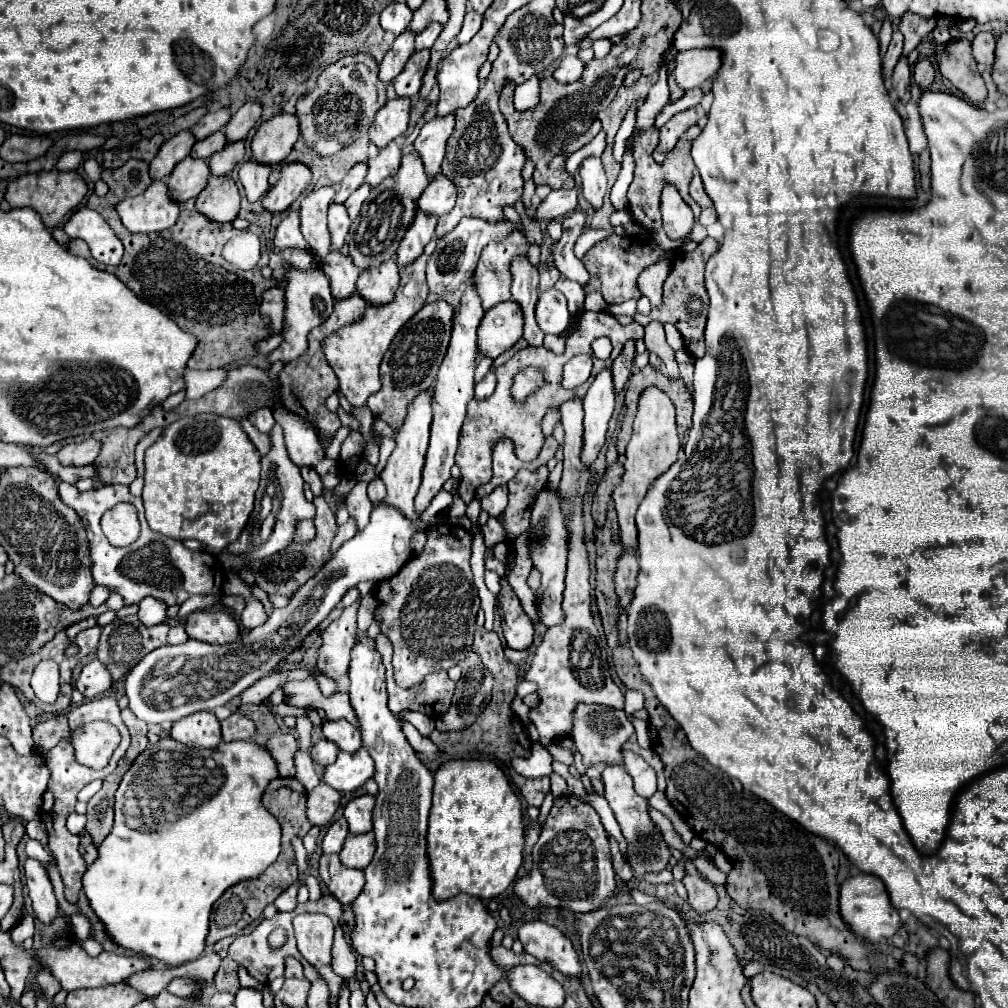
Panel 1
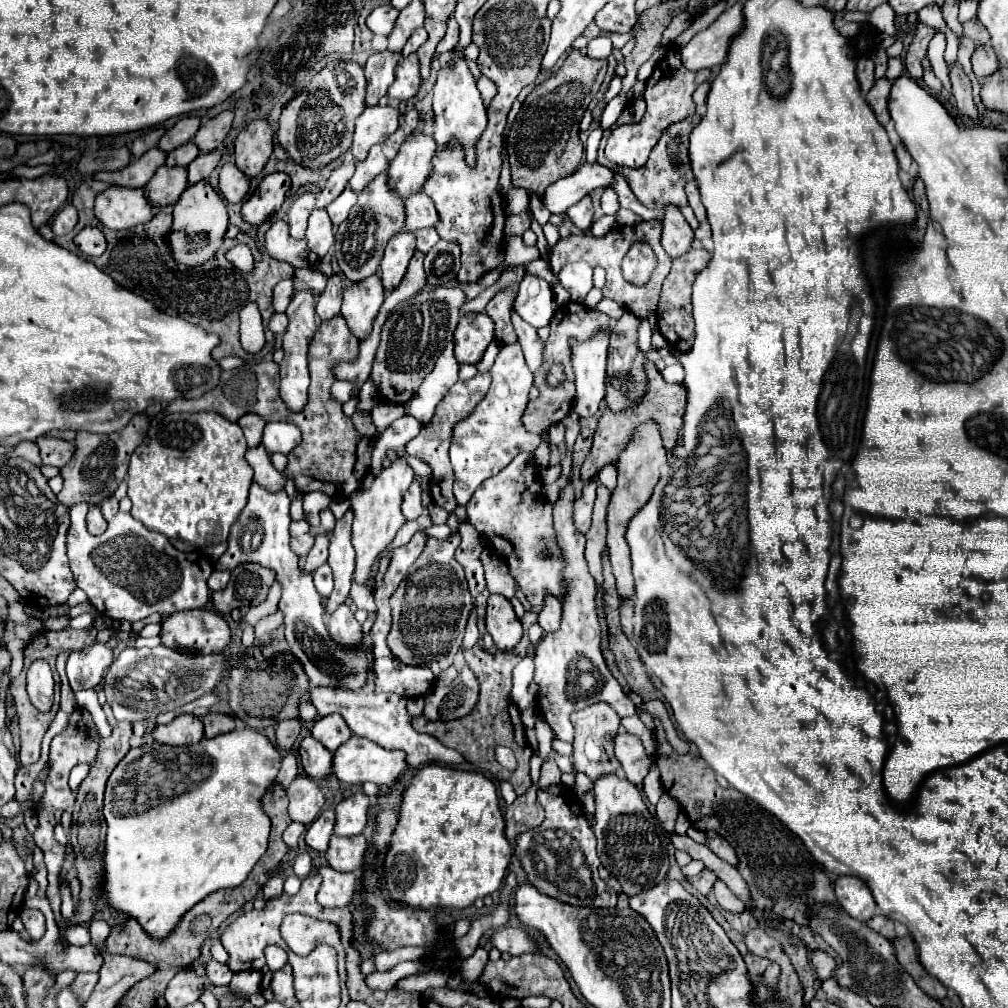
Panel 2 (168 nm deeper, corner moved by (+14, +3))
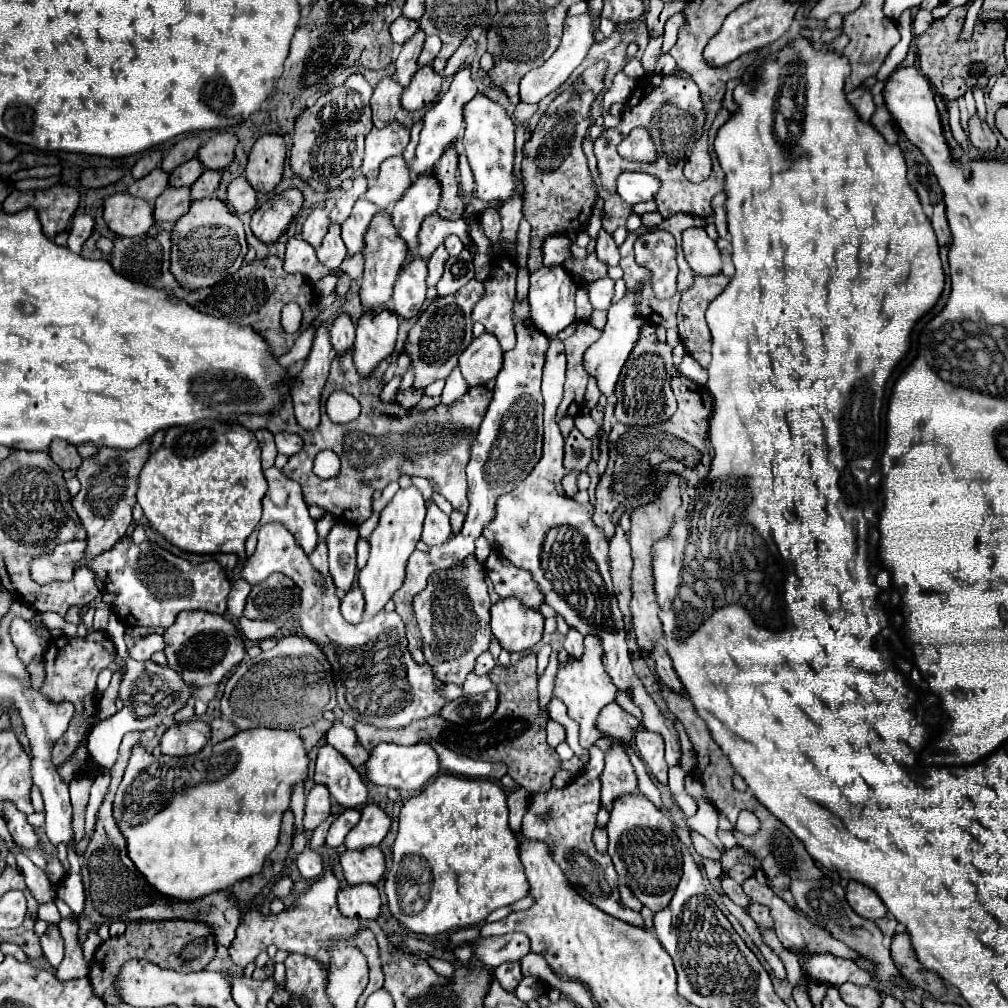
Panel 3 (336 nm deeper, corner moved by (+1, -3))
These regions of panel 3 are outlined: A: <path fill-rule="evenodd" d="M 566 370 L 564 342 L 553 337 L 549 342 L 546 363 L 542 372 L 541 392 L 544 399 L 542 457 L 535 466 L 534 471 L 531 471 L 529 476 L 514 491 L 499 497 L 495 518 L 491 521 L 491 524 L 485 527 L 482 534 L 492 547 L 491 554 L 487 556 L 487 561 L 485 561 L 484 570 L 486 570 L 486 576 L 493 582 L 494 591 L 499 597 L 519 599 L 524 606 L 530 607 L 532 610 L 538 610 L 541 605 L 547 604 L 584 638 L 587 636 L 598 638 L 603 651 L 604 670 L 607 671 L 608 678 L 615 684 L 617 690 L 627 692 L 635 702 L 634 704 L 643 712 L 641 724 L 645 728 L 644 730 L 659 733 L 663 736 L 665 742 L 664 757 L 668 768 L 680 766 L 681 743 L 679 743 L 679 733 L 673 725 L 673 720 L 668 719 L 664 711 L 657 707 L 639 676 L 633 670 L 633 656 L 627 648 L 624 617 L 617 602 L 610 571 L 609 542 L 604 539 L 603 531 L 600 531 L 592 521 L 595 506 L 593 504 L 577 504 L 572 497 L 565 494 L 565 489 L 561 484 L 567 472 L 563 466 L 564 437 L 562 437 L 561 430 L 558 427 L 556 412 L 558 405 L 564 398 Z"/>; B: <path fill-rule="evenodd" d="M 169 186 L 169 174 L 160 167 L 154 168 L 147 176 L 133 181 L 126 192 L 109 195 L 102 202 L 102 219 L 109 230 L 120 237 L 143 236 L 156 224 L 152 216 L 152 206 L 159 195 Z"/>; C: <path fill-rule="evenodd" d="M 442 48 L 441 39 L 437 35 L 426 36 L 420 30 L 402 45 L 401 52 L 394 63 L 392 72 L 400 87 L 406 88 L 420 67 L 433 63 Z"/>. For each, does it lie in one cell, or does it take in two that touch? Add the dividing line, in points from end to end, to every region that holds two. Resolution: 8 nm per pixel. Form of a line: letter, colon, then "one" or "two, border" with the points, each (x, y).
A: two, border (492, 550), (517, 566), (525, 567), (533, 575), (546, 603)
B: two, border (126, 192), (132, 196), (144, 198), (152, 205)
C: two, border (426, 36), (417, 57), (417, 63), (420, 66)

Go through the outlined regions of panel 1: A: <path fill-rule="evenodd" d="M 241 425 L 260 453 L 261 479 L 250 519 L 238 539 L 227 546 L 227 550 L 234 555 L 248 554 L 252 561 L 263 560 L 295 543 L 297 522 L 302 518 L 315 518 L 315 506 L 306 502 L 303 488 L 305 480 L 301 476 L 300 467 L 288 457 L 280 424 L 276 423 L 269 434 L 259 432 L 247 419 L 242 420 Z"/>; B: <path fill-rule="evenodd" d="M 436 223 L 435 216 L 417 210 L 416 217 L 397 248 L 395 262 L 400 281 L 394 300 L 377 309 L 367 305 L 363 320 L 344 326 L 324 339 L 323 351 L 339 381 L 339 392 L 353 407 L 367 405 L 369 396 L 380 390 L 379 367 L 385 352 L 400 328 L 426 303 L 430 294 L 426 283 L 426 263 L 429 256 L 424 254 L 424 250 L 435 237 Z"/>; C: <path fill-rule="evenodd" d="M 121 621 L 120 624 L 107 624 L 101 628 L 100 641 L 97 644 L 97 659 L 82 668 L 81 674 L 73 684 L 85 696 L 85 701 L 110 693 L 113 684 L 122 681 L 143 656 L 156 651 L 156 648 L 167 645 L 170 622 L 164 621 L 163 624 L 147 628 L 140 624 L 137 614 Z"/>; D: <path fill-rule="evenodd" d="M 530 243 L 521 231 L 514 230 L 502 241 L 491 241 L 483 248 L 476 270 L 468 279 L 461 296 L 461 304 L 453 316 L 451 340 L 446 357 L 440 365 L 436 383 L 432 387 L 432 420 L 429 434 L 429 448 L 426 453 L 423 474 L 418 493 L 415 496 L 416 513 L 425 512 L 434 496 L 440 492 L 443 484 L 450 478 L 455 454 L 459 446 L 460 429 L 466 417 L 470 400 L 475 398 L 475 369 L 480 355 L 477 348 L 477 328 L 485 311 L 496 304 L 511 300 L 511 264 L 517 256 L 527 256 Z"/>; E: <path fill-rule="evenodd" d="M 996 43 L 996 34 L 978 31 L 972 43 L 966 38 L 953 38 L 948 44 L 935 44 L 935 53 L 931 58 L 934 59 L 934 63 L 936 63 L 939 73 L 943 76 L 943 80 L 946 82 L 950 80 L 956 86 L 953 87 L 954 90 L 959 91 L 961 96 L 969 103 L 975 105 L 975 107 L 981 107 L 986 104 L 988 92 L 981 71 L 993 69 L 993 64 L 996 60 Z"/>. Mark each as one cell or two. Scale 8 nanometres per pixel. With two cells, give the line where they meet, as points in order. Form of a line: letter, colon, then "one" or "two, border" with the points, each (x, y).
A: two, border (269, 433), (271, 447), (269, 452), (261, 457)
B: two, border (423, 253), (411, 263), (399, 269)
C: two, border (97, 659), (107, 668), (113, 683)
D: two, border (471, 279), (470, 281), (474, 285), (484, 311)
E: two, border (971, 43), (970, 50), (980, 71)

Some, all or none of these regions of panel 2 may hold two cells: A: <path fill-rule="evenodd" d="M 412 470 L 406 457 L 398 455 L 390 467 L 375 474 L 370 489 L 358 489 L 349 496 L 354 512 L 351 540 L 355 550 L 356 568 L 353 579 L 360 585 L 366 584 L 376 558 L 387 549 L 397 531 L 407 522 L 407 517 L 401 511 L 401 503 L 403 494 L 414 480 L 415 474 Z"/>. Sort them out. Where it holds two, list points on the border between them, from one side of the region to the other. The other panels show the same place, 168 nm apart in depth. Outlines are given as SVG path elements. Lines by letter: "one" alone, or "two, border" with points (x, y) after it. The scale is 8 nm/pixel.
A: one

